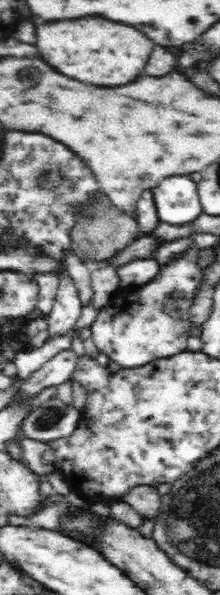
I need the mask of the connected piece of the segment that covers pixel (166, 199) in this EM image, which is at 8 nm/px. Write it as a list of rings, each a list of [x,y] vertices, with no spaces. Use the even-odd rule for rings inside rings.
[[[186,174],[162,179],[153,192],[160,222],[190,224],[203,214],[198,184]]]

